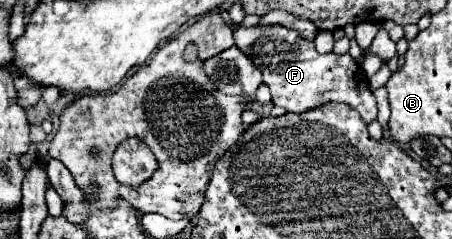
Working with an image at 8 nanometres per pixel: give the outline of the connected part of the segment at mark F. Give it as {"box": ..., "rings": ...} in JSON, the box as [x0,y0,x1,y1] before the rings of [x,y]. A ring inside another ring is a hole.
{"box":[234,25,378,123],"rings":[[[258,25],[258,27],[234,27],[236,47],[250,57],[264,75],[264,83],[272,91],[272,101],[292,113],[316,109],[328,101],[346,103],[356,109],[366,123],[378,115],[376,99],[368,87],[368,79],[362,67],[350,55],[320,55],[312,41],[300,37],[298,31],[284,25]]]}

